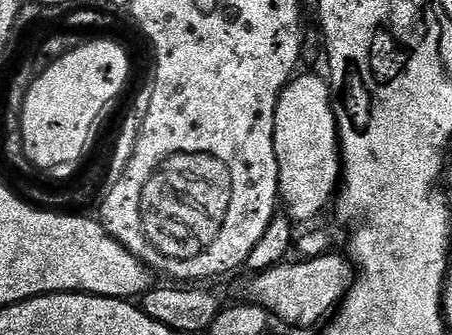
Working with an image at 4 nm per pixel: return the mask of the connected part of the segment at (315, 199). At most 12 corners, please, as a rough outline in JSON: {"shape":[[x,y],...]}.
{"shape":[[324,74],[277,97],[280,198],[294,220],[334,202],[343,178]]}

